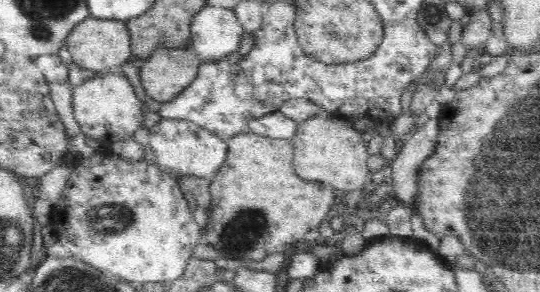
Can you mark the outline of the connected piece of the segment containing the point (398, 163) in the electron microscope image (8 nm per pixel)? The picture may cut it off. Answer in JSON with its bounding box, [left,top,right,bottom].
[390,118,439,208]

